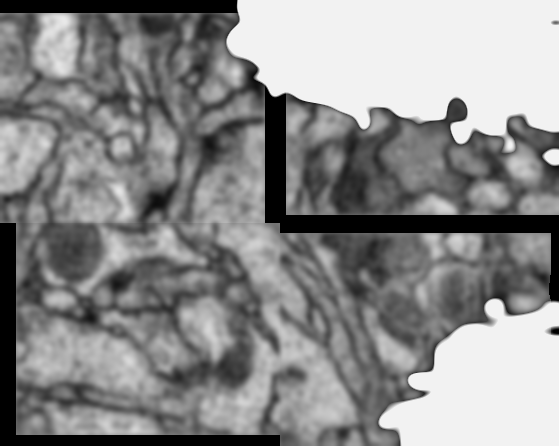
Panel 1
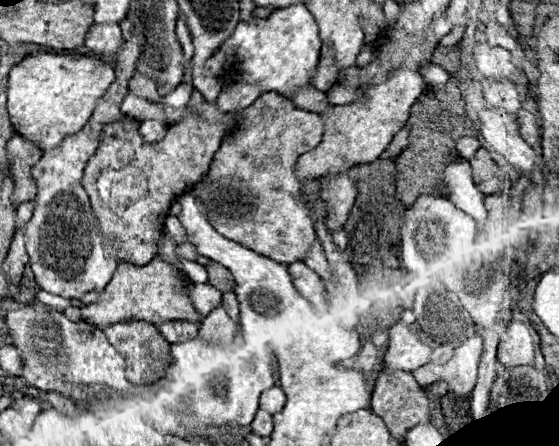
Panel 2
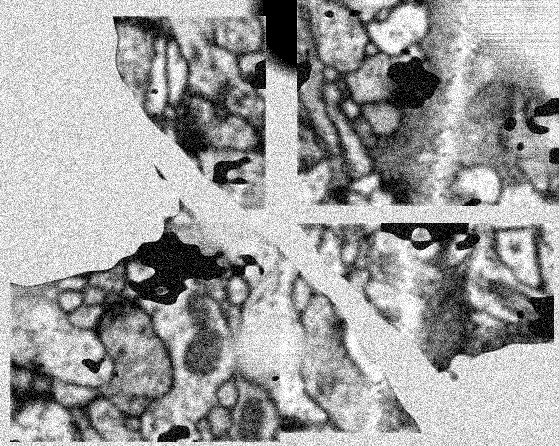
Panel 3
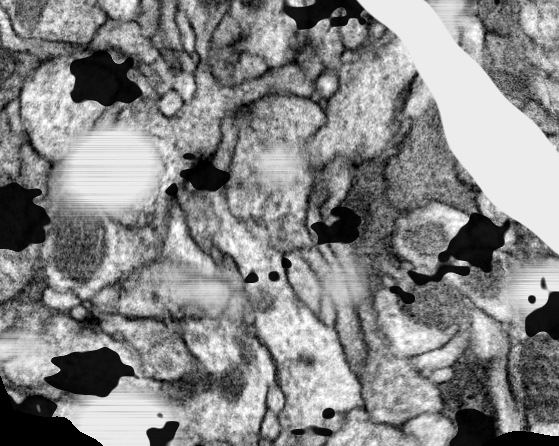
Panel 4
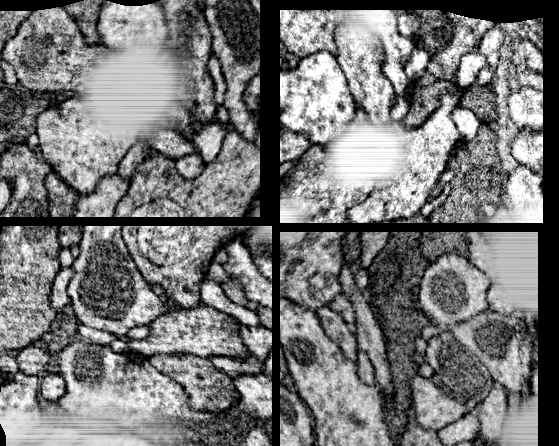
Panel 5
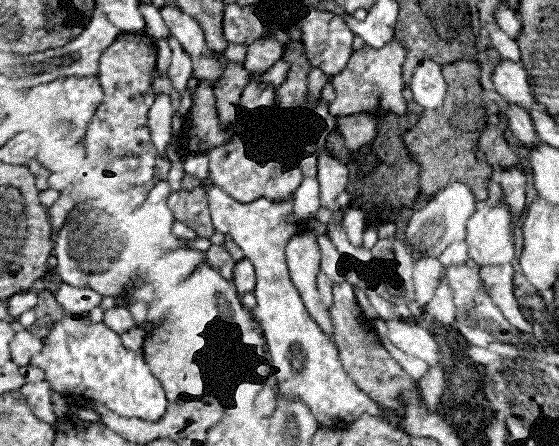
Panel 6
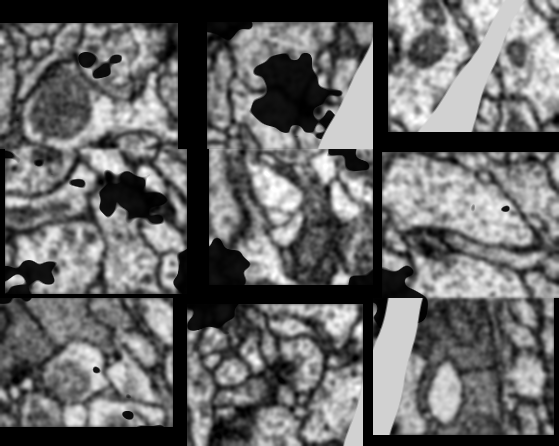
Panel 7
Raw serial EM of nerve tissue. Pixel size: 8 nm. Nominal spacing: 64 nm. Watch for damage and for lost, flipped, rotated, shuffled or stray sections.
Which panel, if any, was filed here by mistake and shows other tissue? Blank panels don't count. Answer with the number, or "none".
none

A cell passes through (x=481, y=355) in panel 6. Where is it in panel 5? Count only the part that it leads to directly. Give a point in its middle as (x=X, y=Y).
(x=495, y=410)

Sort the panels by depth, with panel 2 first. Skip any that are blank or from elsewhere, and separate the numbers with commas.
2, 5, 4, 1, 7, 6, 3

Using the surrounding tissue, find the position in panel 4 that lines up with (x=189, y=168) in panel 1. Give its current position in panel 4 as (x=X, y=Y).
(x=230, y=130)

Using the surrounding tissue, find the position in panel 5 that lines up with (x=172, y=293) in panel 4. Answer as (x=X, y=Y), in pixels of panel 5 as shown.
(x=214, y=335)

